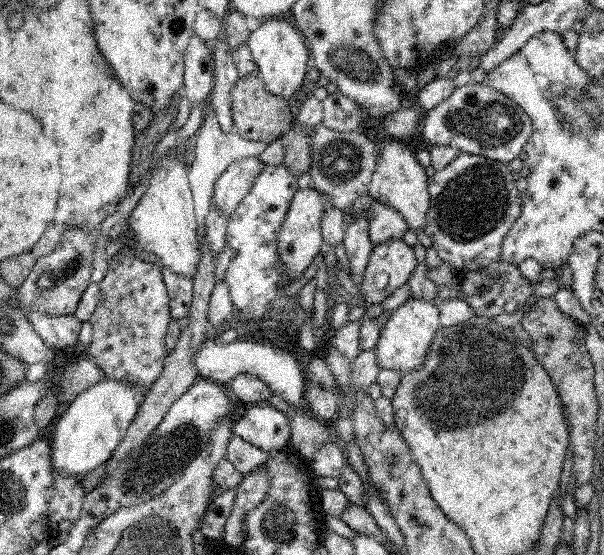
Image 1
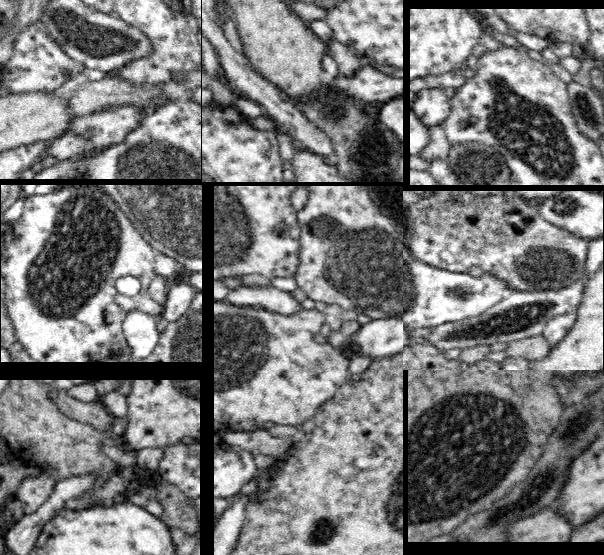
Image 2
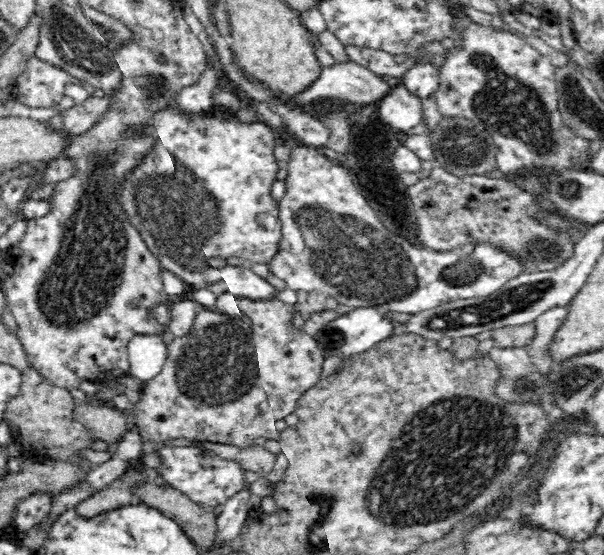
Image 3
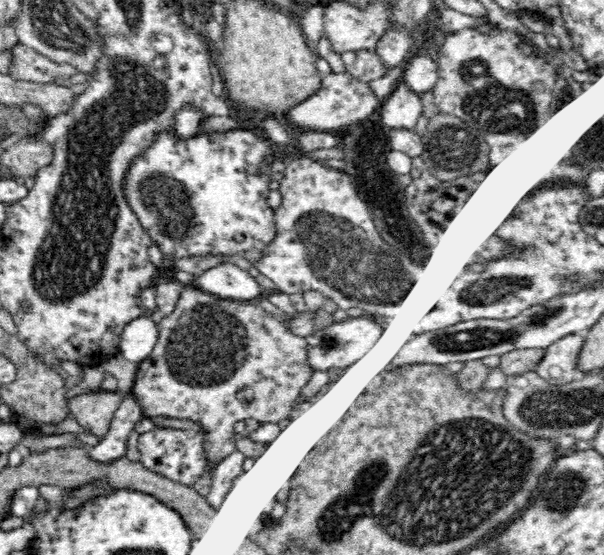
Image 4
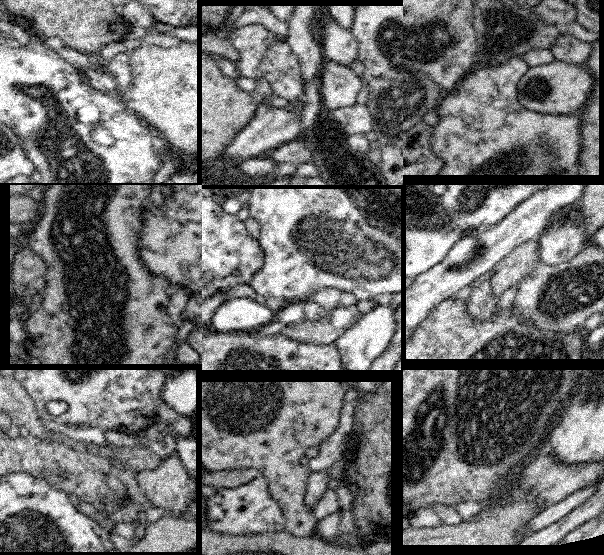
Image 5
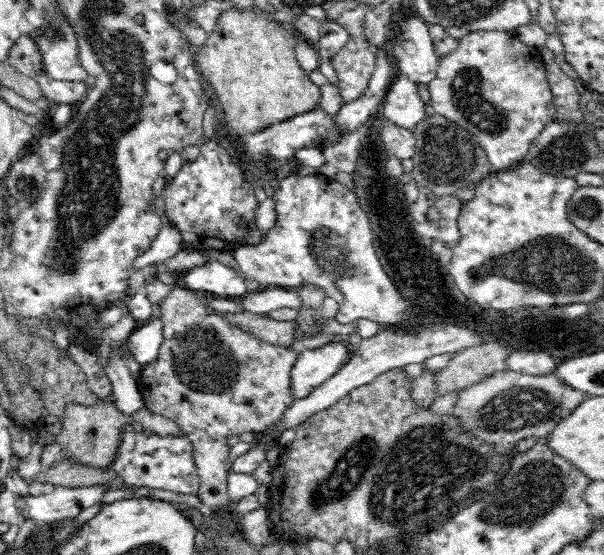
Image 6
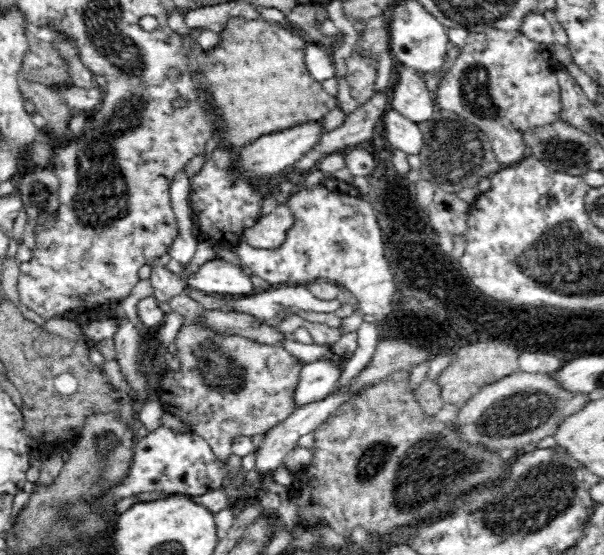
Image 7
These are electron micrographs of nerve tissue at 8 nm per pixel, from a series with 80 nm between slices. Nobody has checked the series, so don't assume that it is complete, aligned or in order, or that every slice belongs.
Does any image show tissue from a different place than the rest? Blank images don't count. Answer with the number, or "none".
1

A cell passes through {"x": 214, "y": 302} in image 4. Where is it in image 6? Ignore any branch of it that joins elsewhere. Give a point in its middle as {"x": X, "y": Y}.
{"x": 215, "y": 381}

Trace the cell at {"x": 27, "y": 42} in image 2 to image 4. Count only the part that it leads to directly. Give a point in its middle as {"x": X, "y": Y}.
{"x": 27, "y": 65}

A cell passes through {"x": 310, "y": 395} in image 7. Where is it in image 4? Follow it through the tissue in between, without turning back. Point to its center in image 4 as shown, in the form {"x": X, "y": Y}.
{"x": 343, "y": 344}

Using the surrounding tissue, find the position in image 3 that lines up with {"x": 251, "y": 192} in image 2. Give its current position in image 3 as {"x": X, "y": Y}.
{"x": 233, "y": 180}

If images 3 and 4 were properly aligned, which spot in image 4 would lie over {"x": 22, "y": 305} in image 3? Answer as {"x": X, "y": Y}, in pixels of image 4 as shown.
{"x": 12, "y": 289}

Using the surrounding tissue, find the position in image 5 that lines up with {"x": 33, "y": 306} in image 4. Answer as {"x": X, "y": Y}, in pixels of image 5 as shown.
{"x": 64, "y": 404}

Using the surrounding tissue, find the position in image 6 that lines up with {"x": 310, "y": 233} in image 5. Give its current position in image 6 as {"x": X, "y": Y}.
{"x": 319, "y": 237}

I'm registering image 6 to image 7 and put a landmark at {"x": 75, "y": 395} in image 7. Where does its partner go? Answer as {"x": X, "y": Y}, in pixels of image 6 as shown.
{"x": 61, "y": 391}

